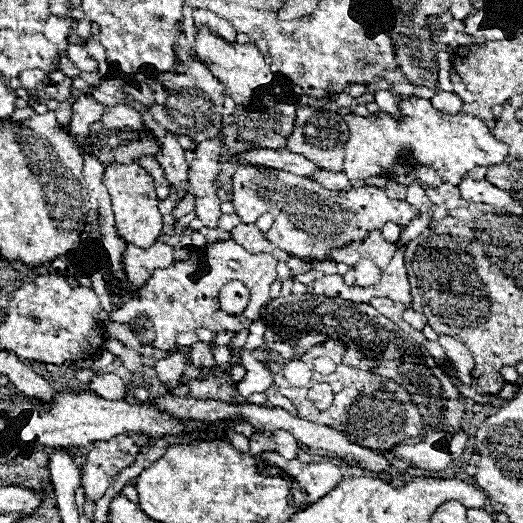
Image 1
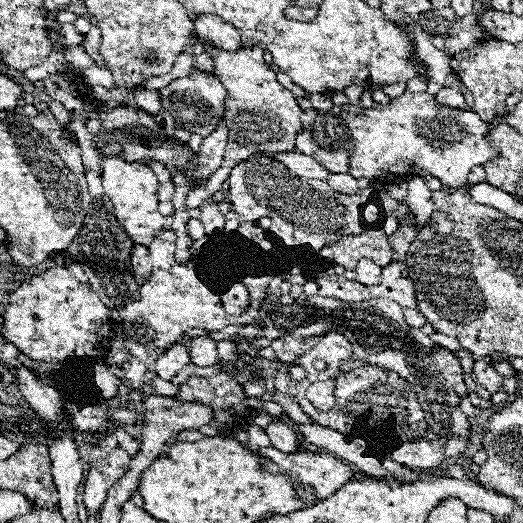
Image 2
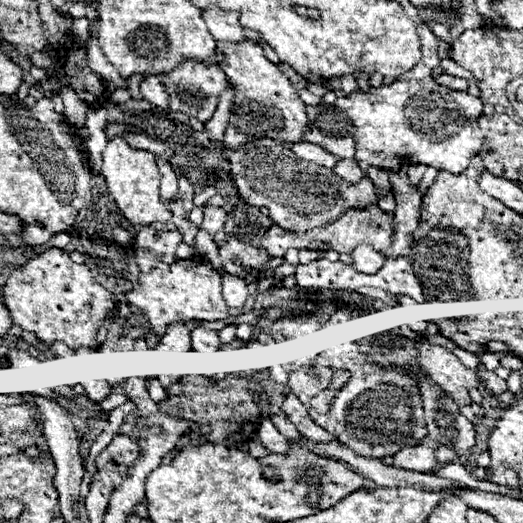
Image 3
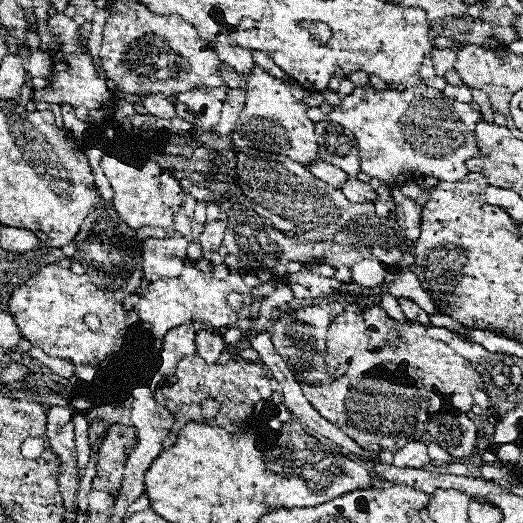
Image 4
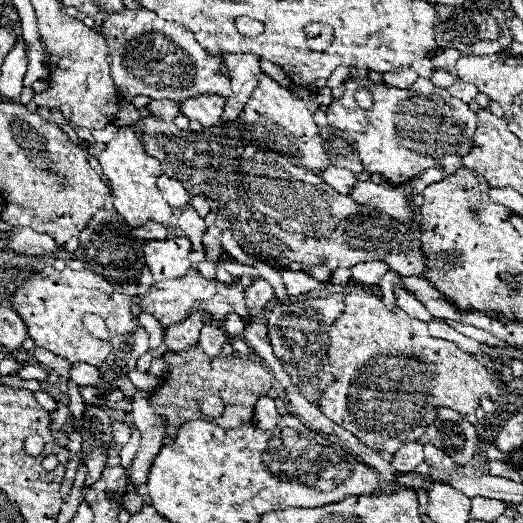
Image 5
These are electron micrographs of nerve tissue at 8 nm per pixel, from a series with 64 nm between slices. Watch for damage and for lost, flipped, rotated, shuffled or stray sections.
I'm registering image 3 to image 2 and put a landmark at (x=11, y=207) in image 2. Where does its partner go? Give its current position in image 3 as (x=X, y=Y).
(x=10, y=194)

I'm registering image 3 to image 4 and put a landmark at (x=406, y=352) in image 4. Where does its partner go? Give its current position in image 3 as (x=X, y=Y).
(x=407, y=357)

